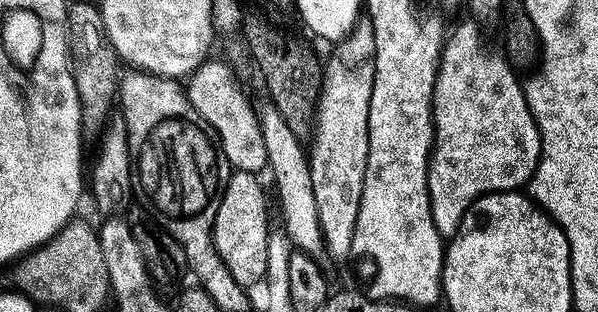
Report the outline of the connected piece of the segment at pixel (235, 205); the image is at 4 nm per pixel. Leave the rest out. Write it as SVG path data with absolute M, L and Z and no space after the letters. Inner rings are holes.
M239 171L229 181L223 201L219 205L217 220L213 226L213 244L221 260L231 269L231 277L246 289L260 288L267 273L267 249L269 248L269 207L265 204L262 180L256 175Z

